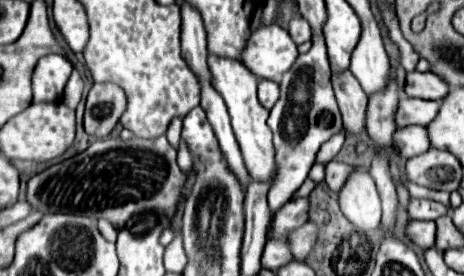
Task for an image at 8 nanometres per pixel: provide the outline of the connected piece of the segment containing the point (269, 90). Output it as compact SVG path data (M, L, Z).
M260 80L258 84L258 100L266 110L272 110L272 104L276 104L280 98L280 86L272 80Z

